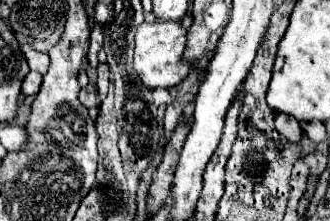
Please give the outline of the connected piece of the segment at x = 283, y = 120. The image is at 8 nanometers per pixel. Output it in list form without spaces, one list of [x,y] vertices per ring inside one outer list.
[[[277,114],[275,116],[275,128],[283,138],[289,138],[289,142],[297,142],[303,136],[299,122],[289,114]]]

